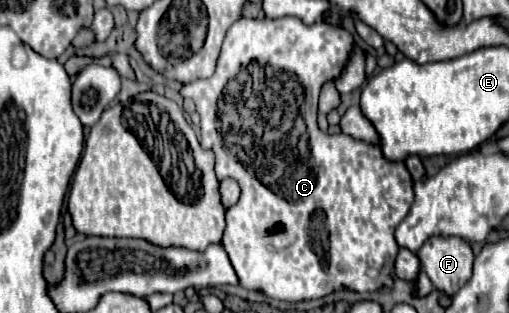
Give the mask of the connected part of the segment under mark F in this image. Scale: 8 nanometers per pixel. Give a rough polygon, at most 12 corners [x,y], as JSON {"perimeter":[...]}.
{"perimeter":[[433,236],[417,256],[433,286],[453,296],[471,278],[461,238]]}

